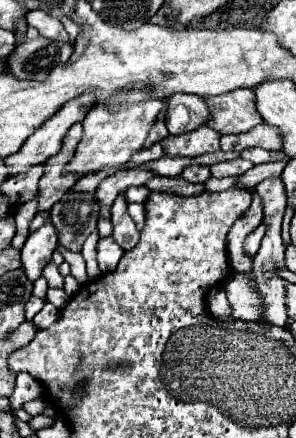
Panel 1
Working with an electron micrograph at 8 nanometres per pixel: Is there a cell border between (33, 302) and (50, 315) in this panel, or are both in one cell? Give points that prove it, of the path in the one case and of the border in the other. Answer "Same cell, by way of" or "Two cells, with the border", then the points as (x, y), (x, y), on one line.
Two cells, with the border (33, 322), (34, 317), (42, 310), (42, 307), (44, 307), (44, 305), (46, 304), (46, 300)

